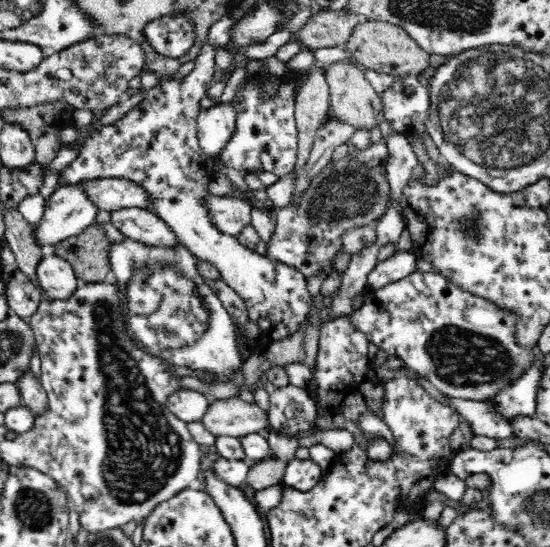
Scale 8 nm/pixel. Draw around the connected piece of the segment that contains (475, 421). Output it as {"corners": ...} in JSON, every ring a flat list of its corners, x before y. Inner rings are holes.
{"corners":[[445,395,448,405,468,421,473,434,480,434,492,439,512,437,512,427,504,419,491,400,480,402,458,399]]}

